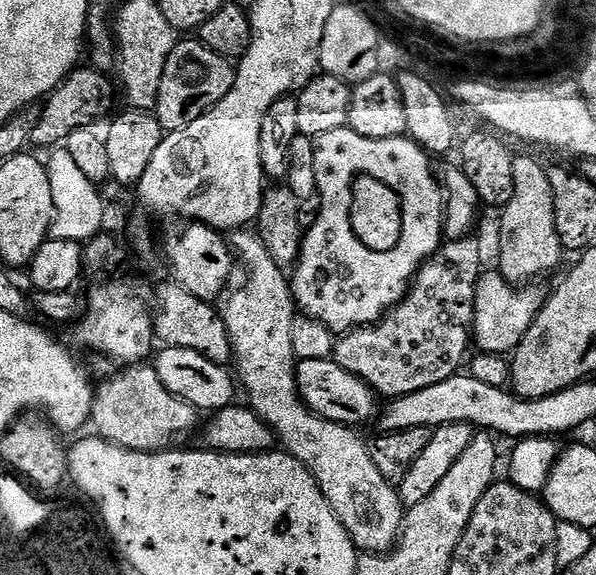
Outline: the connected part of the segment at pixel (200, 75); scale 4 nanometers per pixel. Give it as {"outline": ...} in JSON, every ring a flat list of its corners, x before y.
{"outline":[[179,41,174,51,168,56,164,67,164,76,160,85,158,107,158,123,163,131,183,130,192,124,192,120,200,120,206,110,211,110,228,92,234,83,235,67,227,59,216,56,201,42]]}

